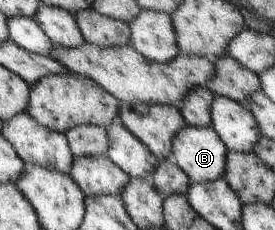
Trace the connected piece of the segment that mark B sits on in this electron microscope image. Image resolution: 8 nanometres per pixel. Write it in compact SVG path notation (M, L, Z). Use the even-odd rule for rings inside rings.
M184 123L175 134L170 159L195 182L215 182L223 178L228 148L211 126Z

